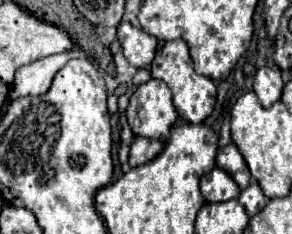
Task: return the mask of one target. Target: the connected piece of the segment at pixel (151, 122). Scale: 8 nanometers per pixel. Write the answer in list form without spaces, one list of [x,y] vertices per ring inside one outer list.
[[[150,79],[130,97],[126,117],[134,135],[166,141],[172,125],[178,119],[172,105],[172,91],[168,85],[164,85],[164,81]]]

